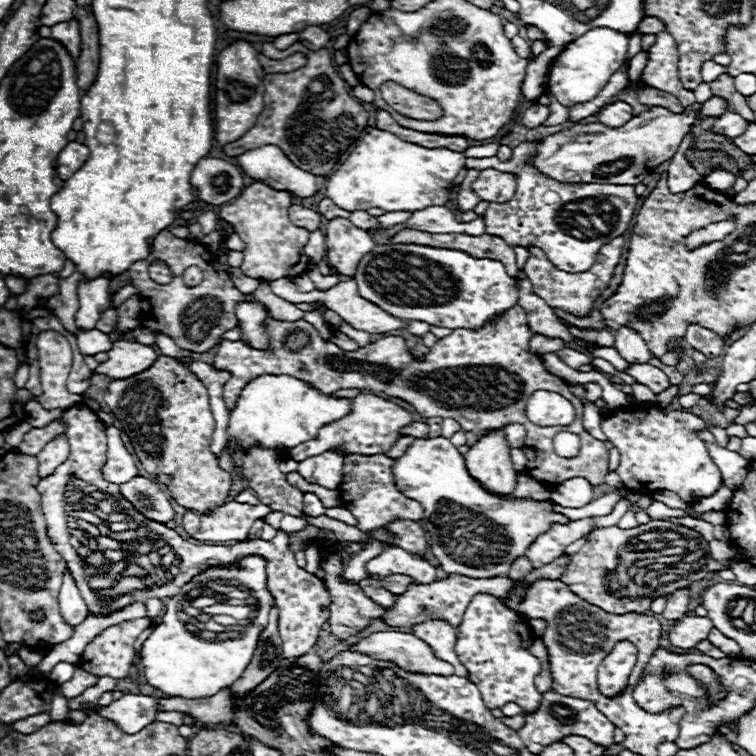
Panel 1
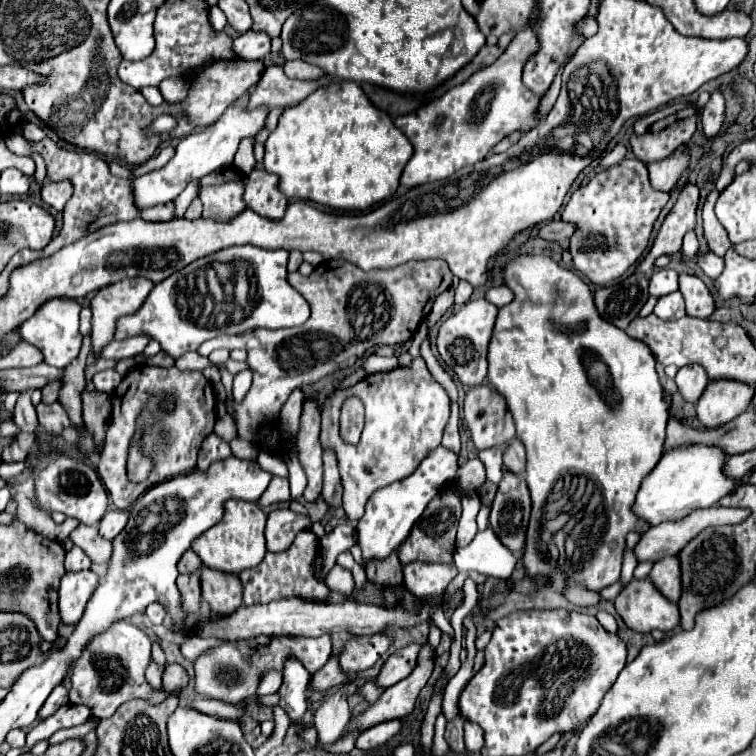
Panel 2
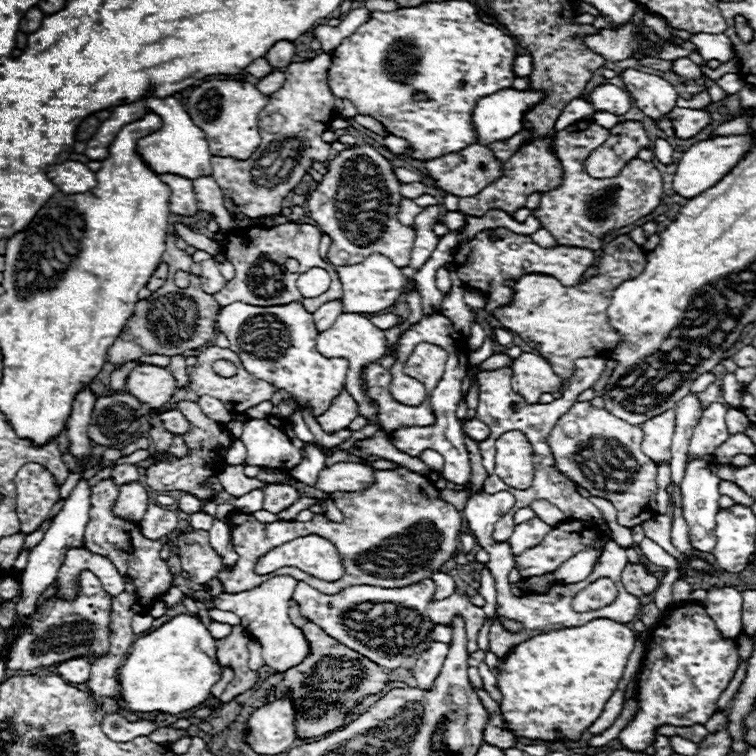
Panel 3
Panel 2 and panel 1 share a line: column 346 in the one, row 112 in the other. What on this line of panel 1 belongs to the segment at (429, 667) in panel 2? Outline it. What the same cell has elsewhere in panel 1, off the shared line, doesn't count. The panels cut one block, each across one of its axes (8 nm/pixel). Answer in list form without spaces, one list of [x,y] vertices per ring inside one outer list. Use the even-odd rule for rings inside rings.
[[[724,112],[722,116],[716,118],[716,122],[712,126],[712,132],[722,134],[726,138],[736,138],[744,130],[746,130],[746,120],[740,114],[734,114],[734,112]]]

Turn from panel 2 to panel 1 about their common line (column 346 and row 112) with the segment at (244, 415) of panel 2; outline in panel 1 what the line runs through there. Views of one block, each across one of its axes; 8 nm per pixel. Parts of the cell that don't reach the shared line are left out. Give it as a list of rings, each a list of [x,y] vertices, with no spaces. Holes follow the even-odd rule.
[[[264,42],[260,52],[272,60],[282,60],[294,52],[302,52],[308,62],[306,66],[288,74],[266,74],[266,106],[254,128],[248,130],[244,138],[230,142],[230,156],[240,156],[246,150],[274,144],[294,166],[314,176],[330,176],[340,166],[340,162],[350,156],[354,146],[358,146],[362,130],[368,122],[368,112],[356,98],[350,96],[350,90],[336,72],[332,56],[326,48],[312,52],[296,42],[288,50],[276,50],[272,42]]]

